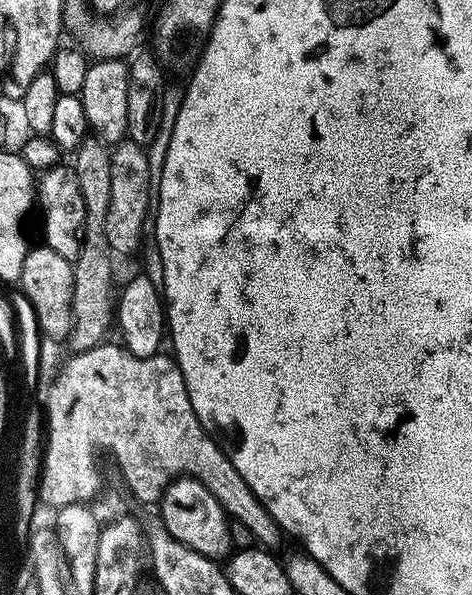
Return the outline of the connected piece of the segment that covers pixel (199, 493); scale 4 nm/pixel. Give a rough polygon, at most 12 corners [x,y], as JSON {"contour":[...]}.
{"contour":[[190,478],[171,480],[157,515],[213,561],[233,545],[229,517]]}

